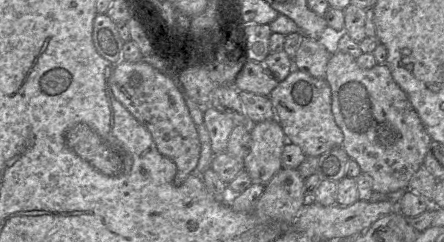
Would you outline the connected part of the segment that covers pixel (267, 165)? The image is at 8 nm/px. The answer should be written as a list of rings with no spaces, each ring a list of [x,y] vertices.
[[[276,118],[256,123],[250,135],[251,146],[244,158],[244,170],[252,183],[266,186],[282,168],[282,152],[288,141]]]

